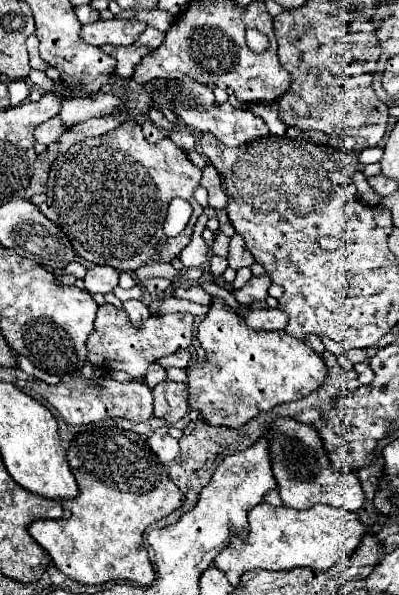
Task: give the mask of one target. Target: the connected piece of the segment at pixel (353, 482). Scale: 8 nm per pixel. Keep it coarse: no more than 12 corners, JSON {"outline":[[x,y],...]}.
{"outline":[[296,419],[272,425],[284,505],[364,505],[358,475],[330,469],[322,441]]}

